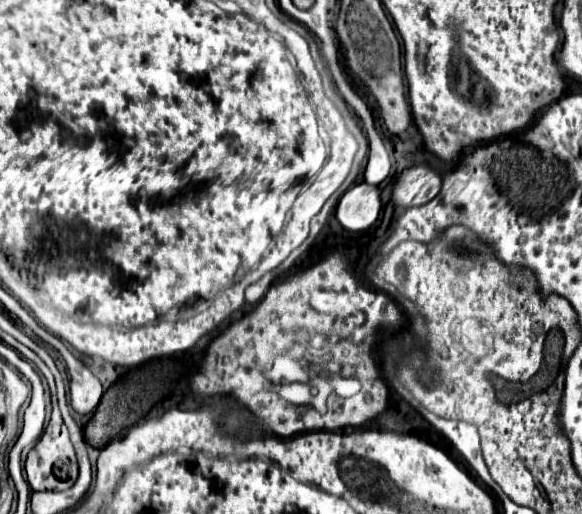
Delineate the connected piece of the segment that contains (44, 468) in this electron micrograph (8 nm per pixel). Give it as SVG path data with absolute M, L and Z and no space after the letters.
M46 379L52 402L51 421L45 427L39 443L29 451L27 461L25 461L25 471L27 471L27 481L31 485L33 491L63 491L69 489L78 478L78 462L76 453L71 441L69 441L69 433L67 427L63 423L61 413L58 406L56 384L54 379Z

